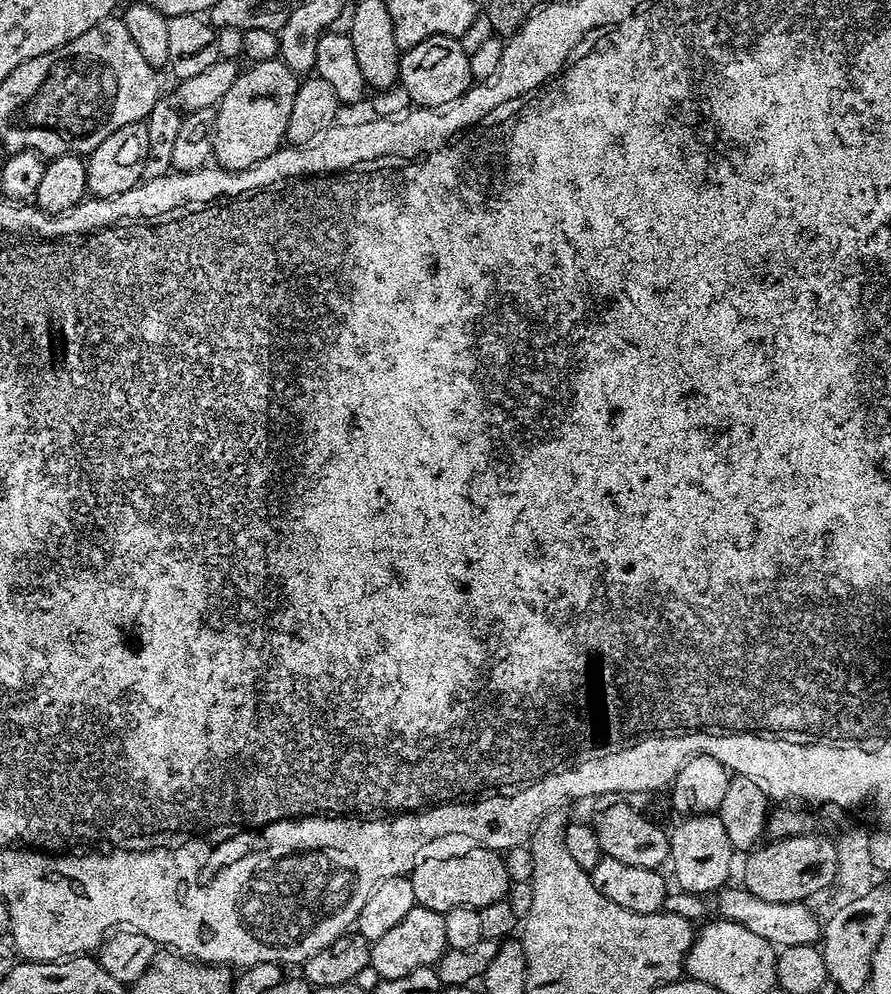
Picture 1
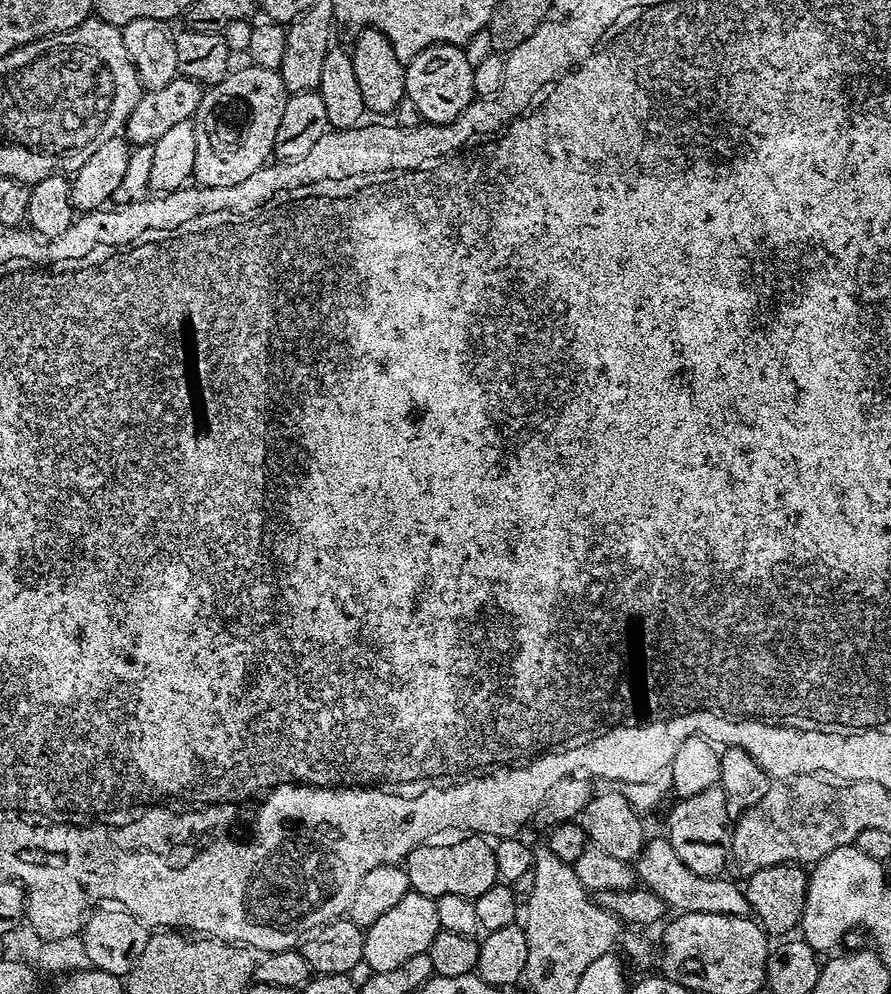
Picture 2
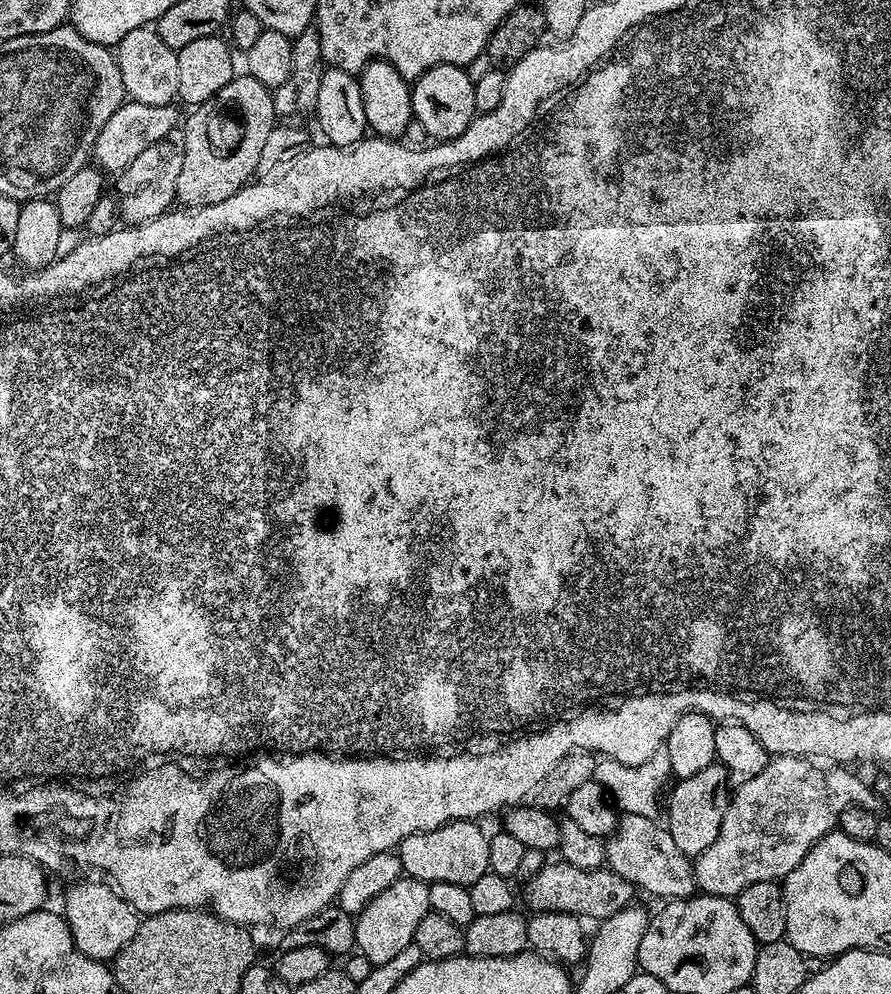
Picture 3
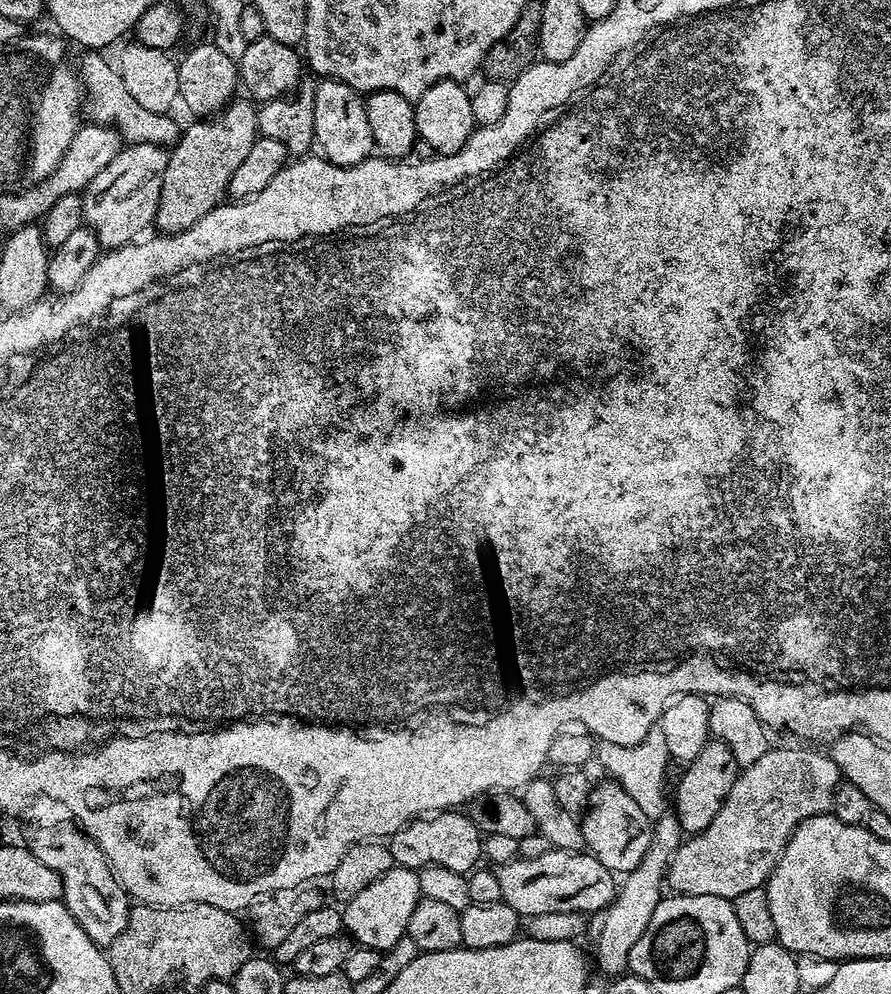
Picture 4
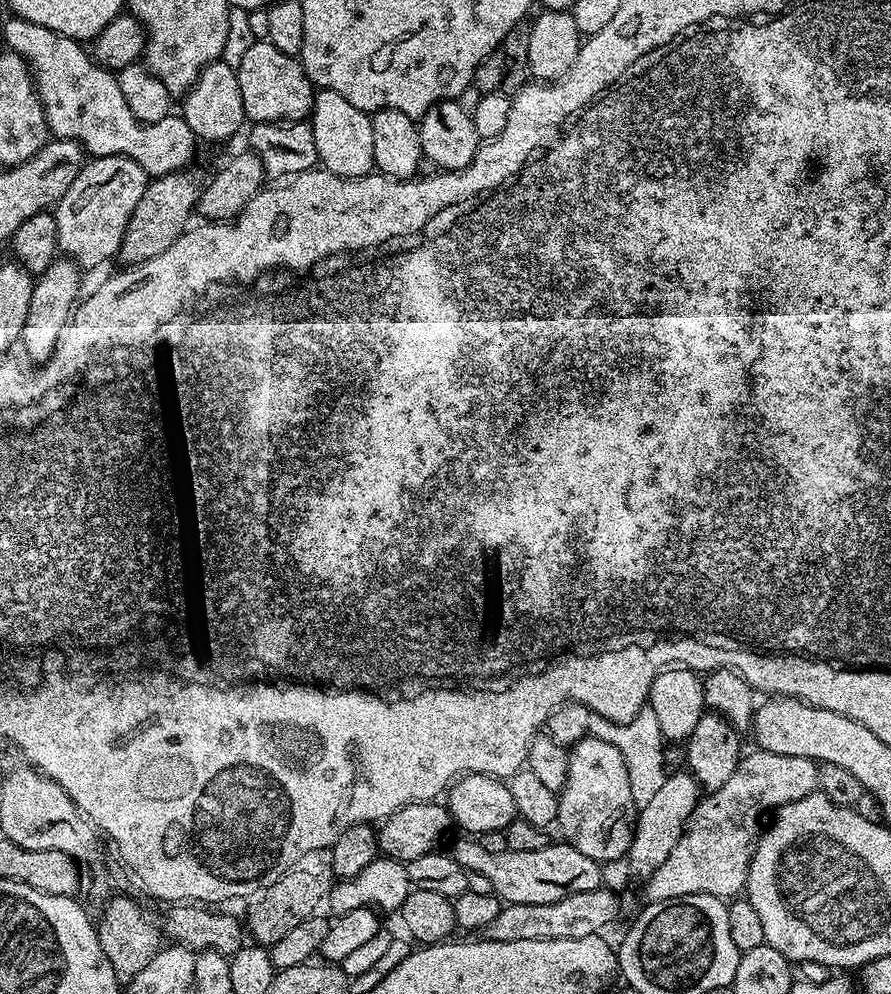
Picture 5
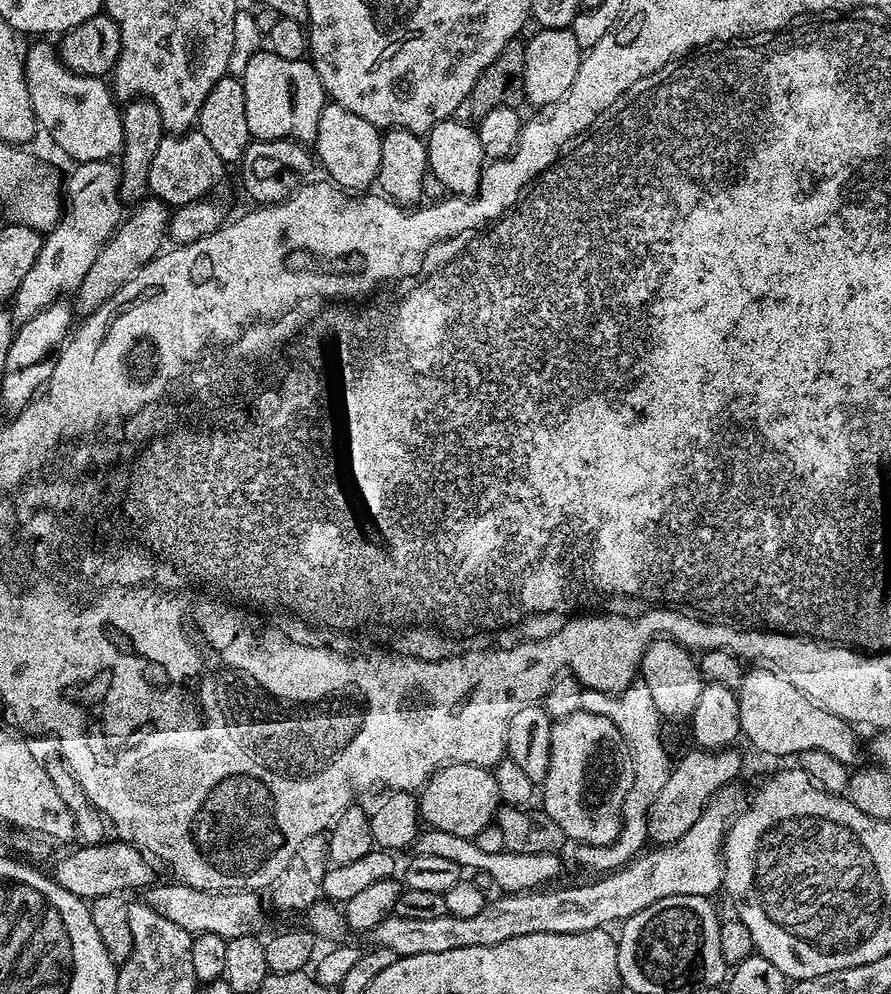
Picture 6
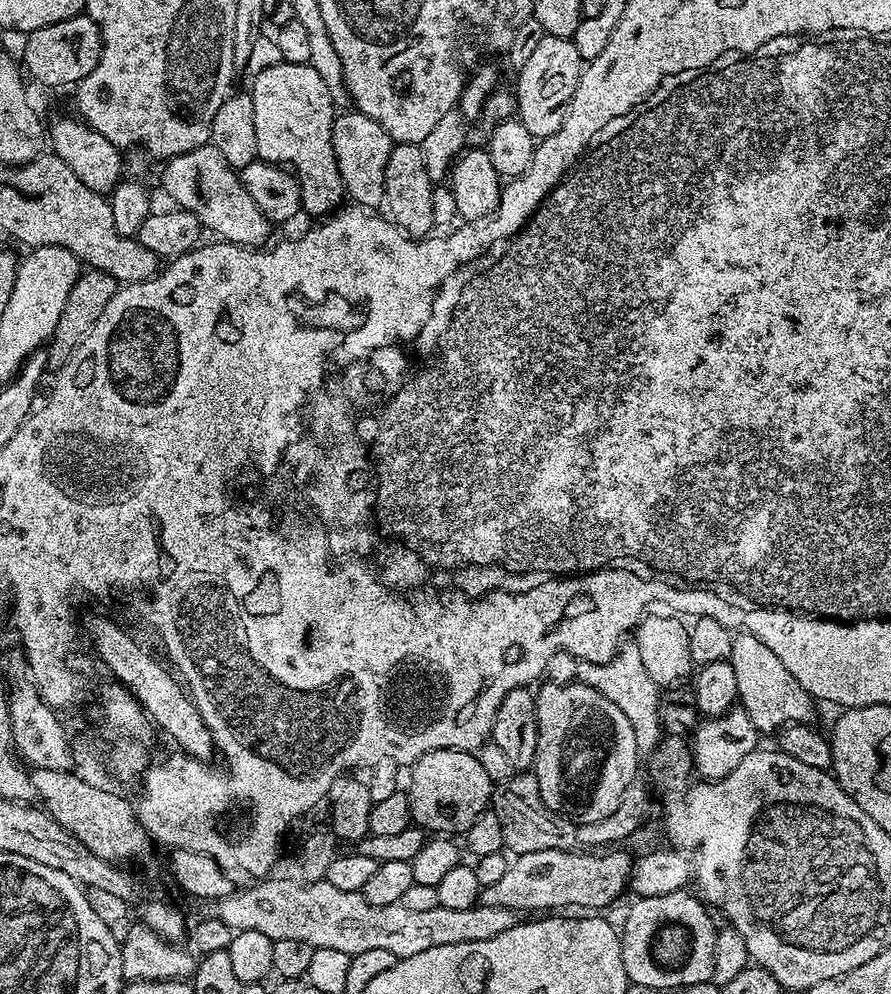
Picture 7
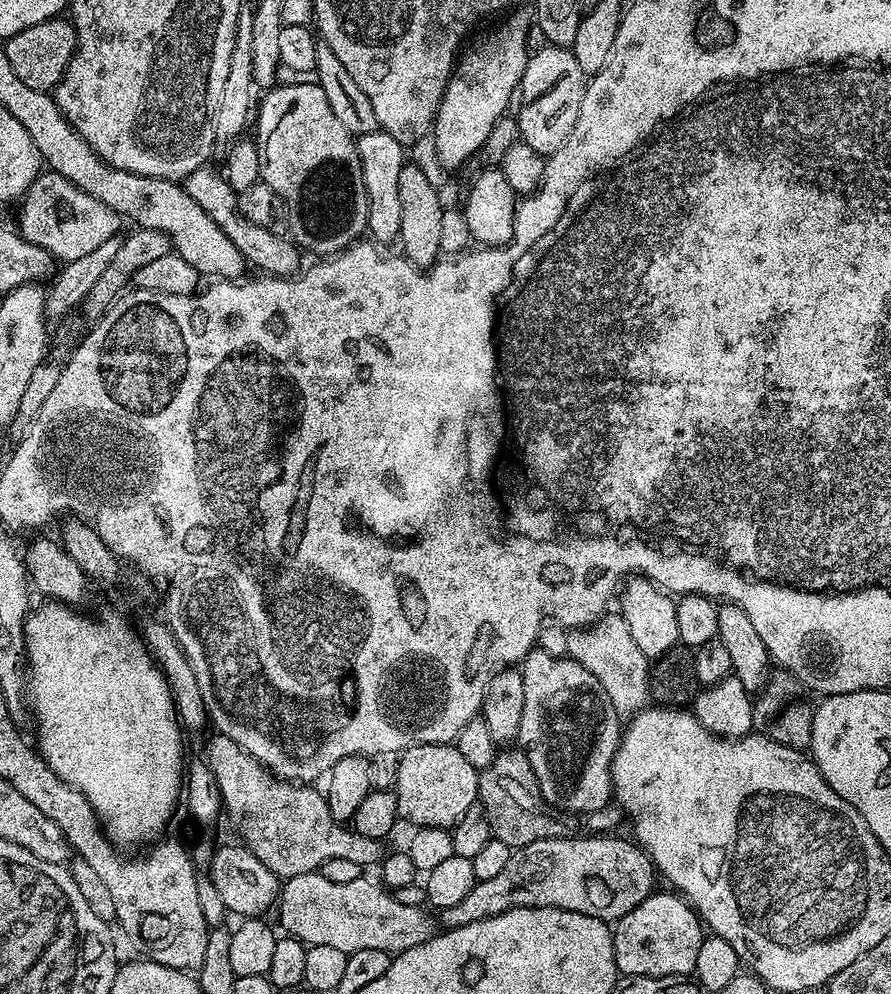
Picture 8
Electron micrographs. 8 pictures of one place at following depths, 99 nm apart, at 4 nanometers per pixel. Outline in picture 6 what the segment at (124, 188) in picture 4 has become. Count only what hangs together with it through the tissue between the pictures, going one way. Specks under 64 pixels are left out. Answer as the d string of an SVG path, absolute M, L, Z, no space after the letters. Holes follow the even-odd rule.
M91 160L85 164L77 163L75 167L66 176L66 207L59 223L44 236L44 245L40 248L38 258L34 258L34 266L30 266L26 278L22 278L22 286L18 286L11 301L13 321L23 322L34 318L55 300L75 293L82 278L86 278L90 271L94 258L98 258L122 219L119 167L108 160Z

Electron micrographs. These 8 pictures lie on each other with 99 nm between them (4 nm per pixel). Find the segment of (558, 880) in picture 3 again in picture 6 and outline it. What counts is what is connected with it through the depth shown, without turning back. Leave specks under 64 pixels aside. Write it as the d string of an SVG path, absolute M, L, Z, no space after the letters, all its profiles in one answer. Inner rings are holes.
M425 827L416 837L414 845L415 855L446 858L450 862L458 862L462 870L486 871L493 878L495 887L501 893L531 892L551 885L552 880L560 872L560 856L543 852L542 854L522 854L521 852L502 851L498 854L485 854L478 850L475 839L462 838L458 834L446 834L446 830Z

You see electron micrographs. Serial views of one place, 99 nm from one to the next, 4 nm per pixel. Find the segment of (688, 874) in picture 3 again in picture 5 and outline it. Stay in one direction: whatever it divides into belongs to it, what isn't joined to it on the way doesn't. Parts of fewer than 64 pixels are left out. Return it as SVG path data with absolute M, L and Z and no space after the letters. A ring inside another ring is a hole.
M589 735L571 745L566 782L556 802L556 824L566 843L598 862L625 859L632 845L633 825L628 811L633 808L626 762L618 749Z

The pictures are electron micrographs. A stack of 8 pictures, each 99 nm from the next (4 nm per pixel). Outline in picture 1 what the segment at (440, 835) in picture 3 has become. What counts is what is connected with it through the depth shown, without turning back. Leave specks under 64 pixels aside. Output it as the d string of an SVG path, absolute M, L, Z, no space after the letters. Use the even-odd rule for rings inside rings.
M472 846L469 852L464 852L461 856L432 856L429 860L421 859L416 867L412 869L410 879L414 886L414 898L417 905L443 913L449 912L458 906L484 908L490 902L498 902L505 899L510 885L503 855L499 851L483 846Z

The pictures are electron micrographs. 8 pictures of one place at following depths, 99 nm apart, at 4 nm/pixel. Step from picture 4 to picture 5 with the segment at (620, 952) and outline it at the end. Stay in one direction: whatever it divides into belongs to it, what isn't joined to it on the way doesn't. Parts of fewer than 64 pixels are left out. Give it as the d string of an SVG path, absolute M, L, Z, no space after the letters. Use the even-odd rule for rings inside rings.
M681 770L673 774L665 775L662 786L650 798L650 802L639 805L640 817L635 817L632 829L632 845L628 848L627 862L633 877L647 878L654 874L666 858L670 858L670 850L678 846L685 828L688 827L688 819L692 817L693 810L702 799L702 789L696 779L687 771Z

